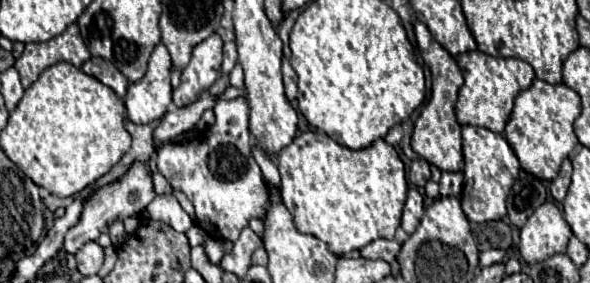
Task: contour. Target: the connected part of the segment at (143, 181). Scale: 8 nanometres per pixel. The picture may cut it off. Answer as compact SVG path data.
M133 163L131 169L121 179L117 179L111 185L105 185L105 187L101 187L101 189L91 193L89 201L85 203L85 211L81 215L81 223L77 227L71 227L67 231L67 235L65 235L63 251L75 255L87 241L91 241L91 239L97 241L103 231L107 233L109 225L115 219L123 221L123 219L127 219L127 217L131 217L135 213L141 213L153 201L153 197L155 197L155 193L153 193L153 181L151 181L149 169L145 165L141 165L141 163Z

